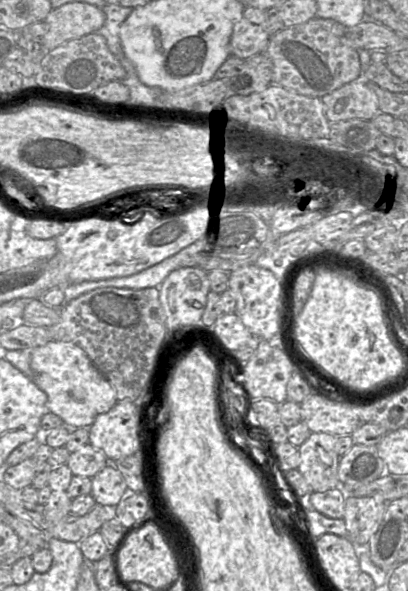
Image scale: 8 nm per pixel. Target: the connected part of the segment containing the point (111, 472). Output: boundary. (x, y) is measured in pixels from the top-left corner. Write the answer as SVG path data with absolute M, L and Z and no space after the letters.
M110 462L91 478L91 495L99 505L117 506L128 489L121 472Z

